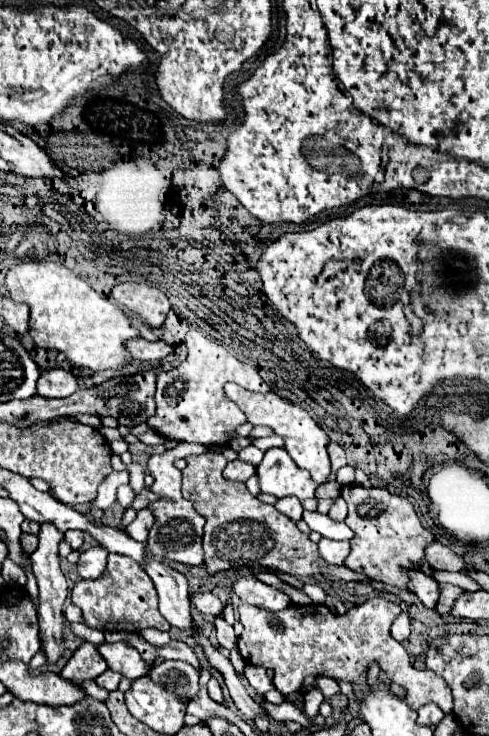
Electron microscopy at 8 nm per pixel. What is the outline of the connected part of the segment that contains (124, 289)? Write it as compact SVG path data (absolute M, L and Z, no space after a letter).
M138 282L118 284L112 288L112 298L118 300L128 310L142 316L152 328L160 328L170 310L168 298L158 288L152 288L148 284Z

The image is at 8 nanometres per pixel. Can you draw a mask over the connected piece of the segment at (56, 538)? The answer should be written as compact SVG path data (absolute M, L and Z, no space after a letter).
M42 524L40 526L40 544L36 552L32 554L32 570L38 580L40 588L40 606L38 606L38 622L40 622L40 640L44 644L44 652L48 656L48 662L56 662L56 658L62 656L64 652L64 640L62 640L62 626L64 626L64 616L62 616L62 606L68 596L68 578L60 570L60 558L58 558L58 544L64 538L64 532L56 530L52 524Z

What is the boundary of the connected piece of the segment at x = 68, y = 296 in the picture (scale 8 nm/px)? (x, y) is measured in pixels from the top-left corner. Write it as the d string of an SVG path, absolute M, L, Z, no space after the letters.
M22 262L10 268L6 276L6 288L12 300L24 302L32 312L30 336L40 348L50 348L66 354L74 366L98 370L120 370L132 356L126 350L126 342L138 338L138 330L132 328L124 310L98 296L80 276L62 264L54 262Z

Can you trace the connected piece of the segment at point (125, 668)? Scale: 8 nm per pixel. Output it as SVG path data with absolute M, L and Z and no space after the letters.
M106 642L106 644L100 644L98 650L104 656L104 660L108 662L108 668L118 670L128 680L138 680L138 678L146 676L148 670L152 668L152 664L148 664L146 660L142 660L142 656L138 654L138 650L132 648L130 644L124 644L124 642L108 644Z

